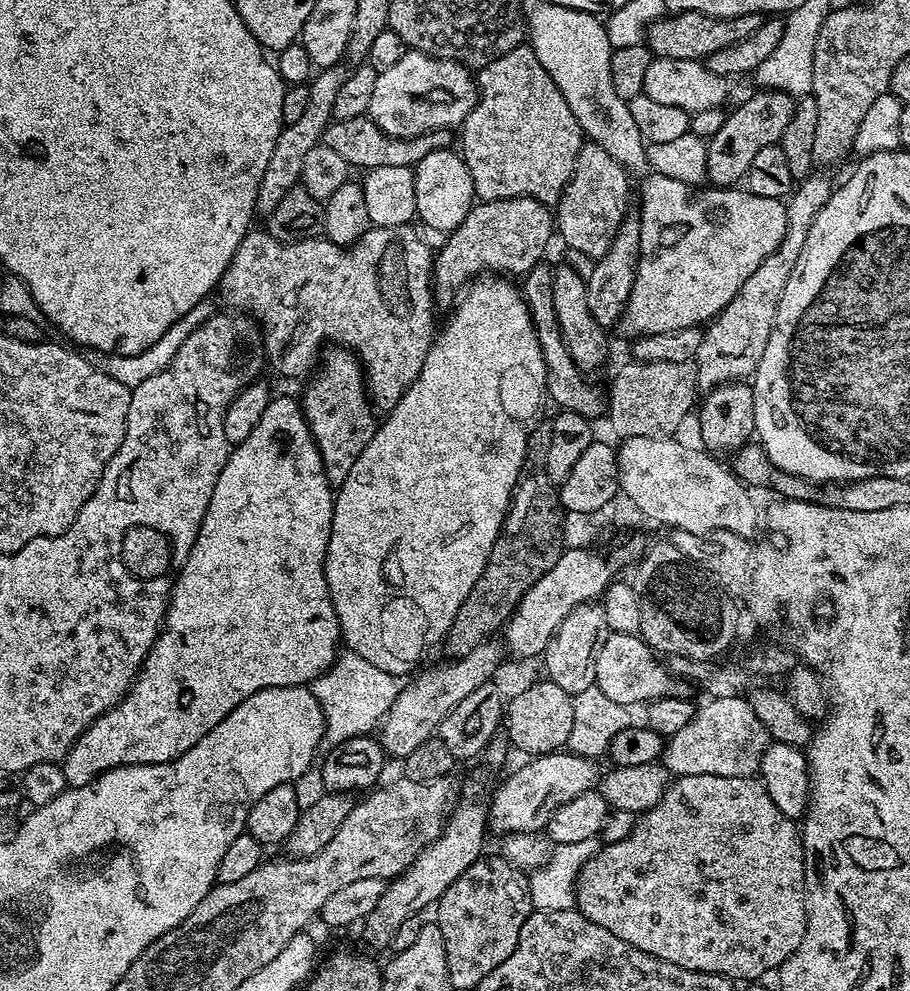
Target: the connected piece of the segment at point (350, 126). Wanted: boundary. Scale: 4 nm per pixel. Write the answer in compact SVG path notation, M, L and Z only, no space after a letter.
M359 116L349 120L336 120L329 124L328 129L324 132L322 142L334 150L339 157L344 158L345 162L353 169L367 170L378 166L406 166L412 168L419 160L426 158L426 154L430 154L439 148L449 147L453 140L453 133L448 130L427 132L414 138L396 140L390 134L386 134L372 120Z

